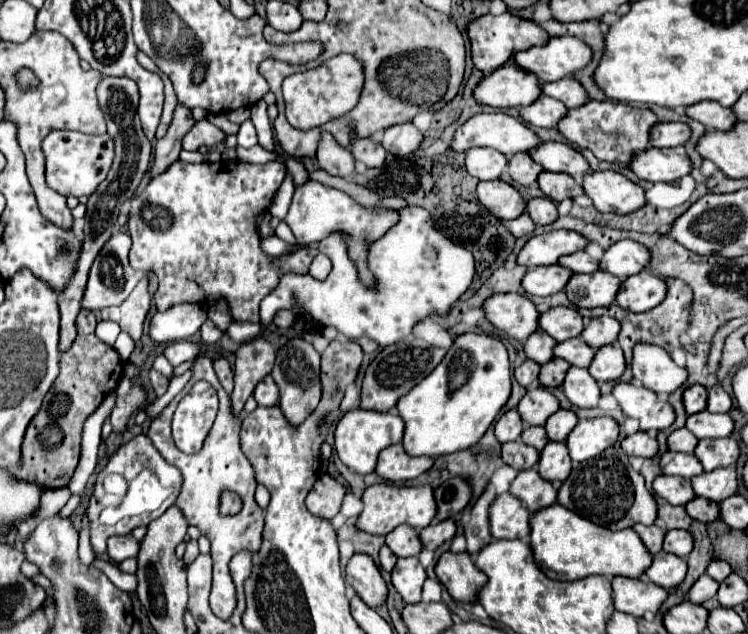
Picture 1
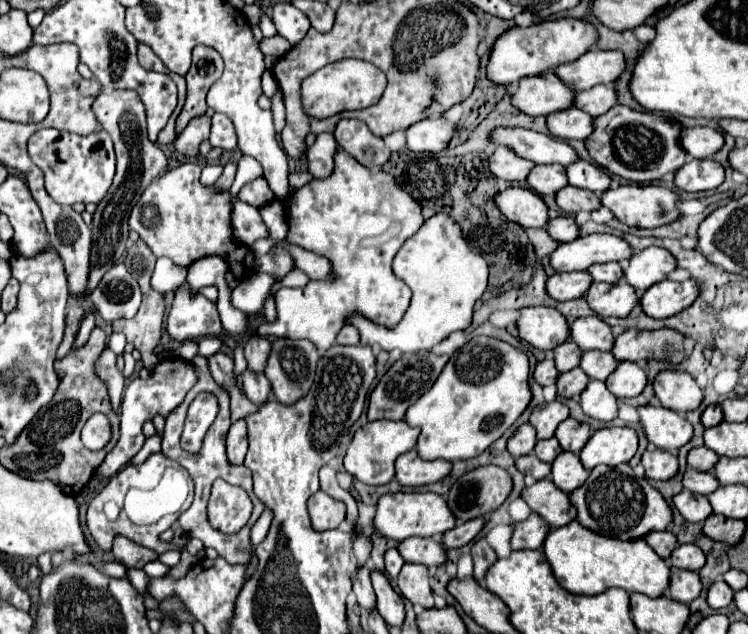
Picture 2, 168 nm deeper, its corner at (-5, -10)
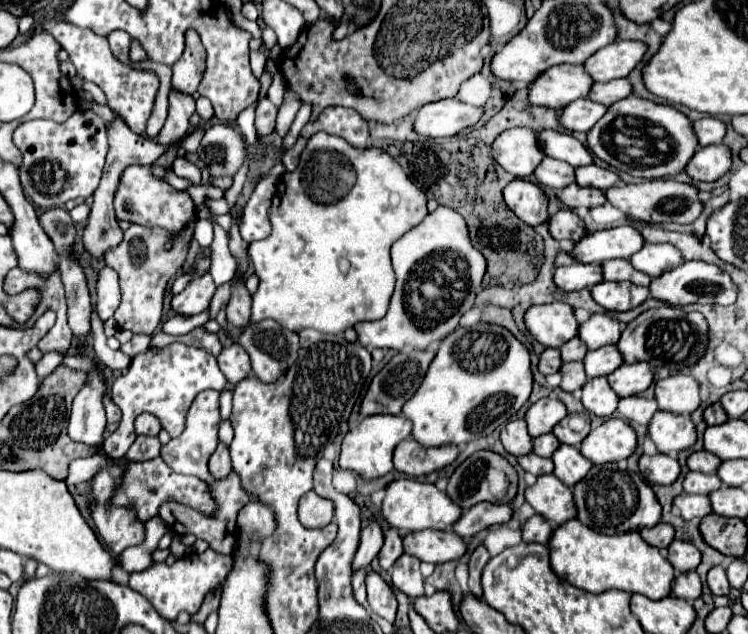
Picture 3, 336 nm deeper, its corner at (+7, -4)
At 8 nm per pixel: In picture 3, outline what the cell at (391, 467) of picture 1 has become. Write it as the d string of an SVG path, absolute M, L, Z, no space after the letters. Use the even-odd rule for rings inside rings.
M408 438L394 450L394 468L408 476L424 476L452 464L456 456L456 446L444 446L444 450L424 450L414 438Z

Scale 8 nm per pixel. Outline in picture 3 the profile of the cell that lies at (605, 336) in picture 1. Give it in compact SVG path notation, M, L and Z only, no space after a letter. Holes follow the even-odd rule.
M664 306L654 308L644 314L640 314L636 320L632 320L620 334L620 340L616 348L620 350L626 364L634 362L648 362L650 366L666 366L670 372L678 372L684 366L694 364L706 350L708 344L708 326L702 314L698 312L682 312L680 308Z

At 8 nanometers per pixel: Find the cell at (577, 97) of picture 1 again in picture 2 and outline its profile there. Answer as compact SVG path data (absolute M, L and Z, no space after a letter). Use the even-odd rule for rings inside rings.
M614 84L594 86L590 90L578 92L574 98L574 106L582 108L584 112L588 112L594 118L602 116L604 112L608 112L616 104L618 104L618 94L614 90Z

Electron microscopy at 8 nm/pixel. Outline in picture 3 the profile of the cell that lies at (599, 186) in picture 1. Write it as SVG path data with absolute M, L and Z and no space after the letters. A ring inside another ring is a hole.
M648 180L642 184L622 184L612 186L604 192L606 200L622 210L632 220L658 224L658 222L678 222L678 224L690 224L694 222L702 212L702 202L698 200L698 190L692 184L682 184L676 180Z

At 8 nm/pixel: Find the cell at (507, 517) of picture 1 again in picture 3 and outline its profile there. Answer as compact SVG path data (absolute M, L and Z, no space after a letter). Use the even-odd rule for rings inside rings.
M534 514L532 518L528 518L522 524L522 540L524 542L538 542L538 544L546 544L548 538L552 534L552 526L538 514Z

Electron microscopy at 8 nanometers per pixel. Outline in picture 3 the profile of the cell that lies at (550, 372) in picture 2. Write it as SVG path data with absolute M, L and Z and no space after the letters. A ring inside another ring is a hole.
M546 348L546 350L540 354L538 370L540 370L544 376L558 372L560 366L562 366L562 362L560 362L560 352L558 352L556 348Z

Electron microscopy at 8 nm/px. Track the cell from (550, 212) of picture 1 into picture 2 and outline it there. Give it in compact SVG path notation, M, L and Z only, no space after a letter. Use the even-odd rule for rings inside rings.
M558 216L558 218L552 218L548 222L546 230L558 242L572 242L572 240L576 240L580 236L580 228L574 222L574 216Z

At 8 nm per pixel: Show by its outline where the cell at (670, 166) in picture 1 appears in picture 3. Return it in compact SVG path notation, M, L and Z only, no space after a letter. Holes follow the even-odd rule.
M724 144L698 148L696 154L688 160L686 174L694 182L714 182L730 170L730 152Z

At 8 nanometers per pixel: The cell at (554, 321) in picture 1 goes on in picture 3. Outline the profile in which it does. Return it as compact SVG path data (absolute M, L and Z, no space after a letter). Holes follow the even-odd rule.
M592 314L586 322L580 324L578 338L588 346L588 350L616 344L620 338L620 324L608 314Z

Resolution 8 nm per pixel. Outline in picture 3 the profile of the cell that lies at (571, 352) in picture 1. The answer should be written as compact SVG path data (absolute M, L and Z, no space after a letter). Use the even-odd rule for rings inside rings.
M602 346L598 350L586 352L582 362L584 362L584 370L586 370L588 378L606 376L612 370L616 370L618 366L622 366L622 358L620 358L620 352L616 350L616 346Z

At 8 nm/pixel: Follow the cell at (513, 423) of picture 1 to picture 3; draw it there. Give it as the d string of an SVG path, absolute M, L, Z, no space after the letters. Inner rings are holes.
M524 420L508 422L500 434L500 440L506 452L510 452L512 456L522 456L532 452L532 436L526 432Z

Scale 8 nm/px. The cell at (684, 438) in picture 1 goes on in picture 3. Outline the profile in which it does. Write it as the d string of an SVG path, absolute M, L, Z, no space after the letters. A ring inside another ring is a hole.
M698 450L698 452L692 452L688 456L688 468L690 470L698 470L698 472L714 472L716 466L720 466L720 458L706 452L706 450Z

